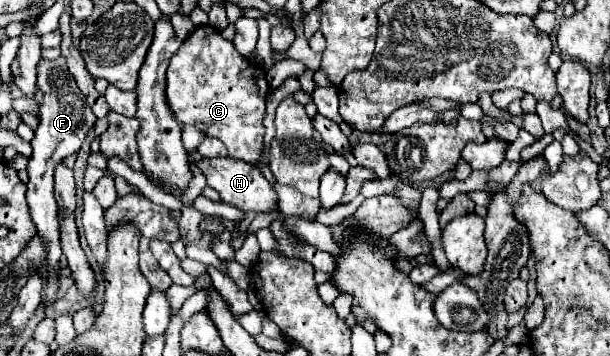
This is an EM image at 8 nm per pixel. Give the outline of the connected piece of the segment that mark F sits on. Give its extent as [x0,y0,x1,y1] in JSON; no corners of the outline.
[27,57,95,303]

